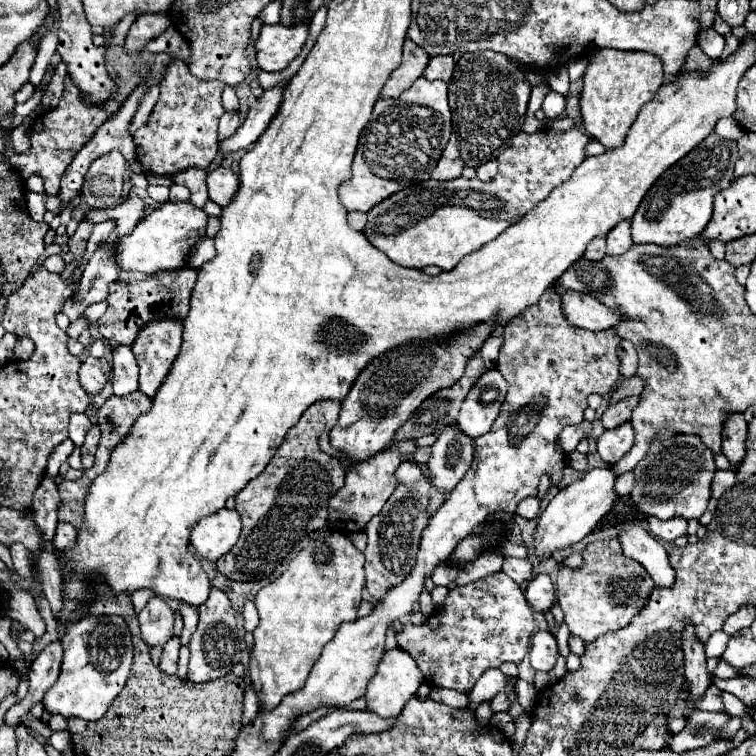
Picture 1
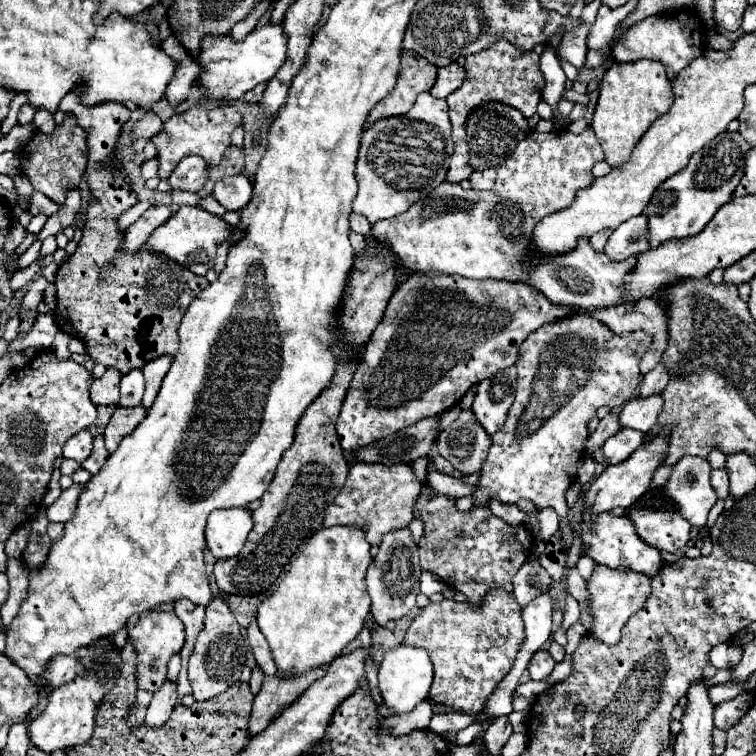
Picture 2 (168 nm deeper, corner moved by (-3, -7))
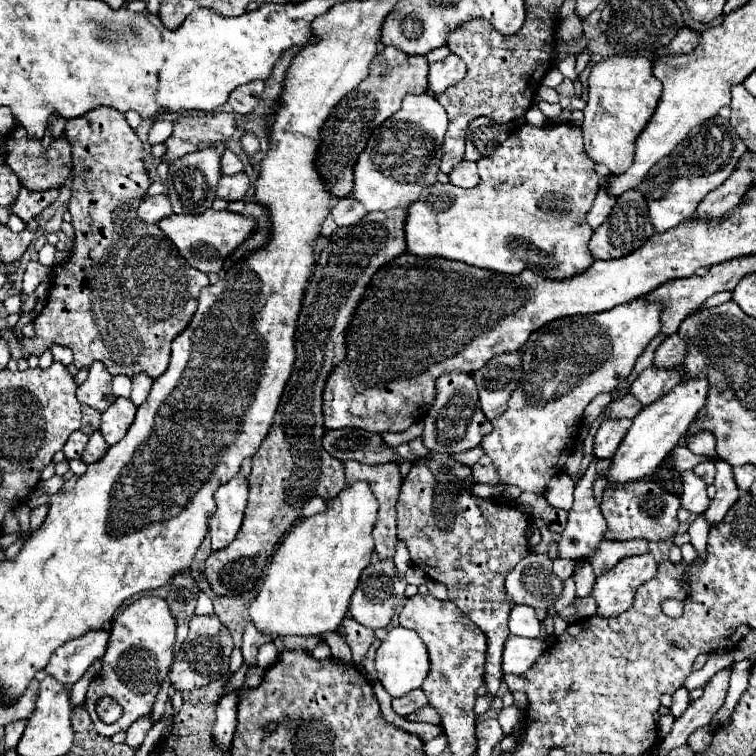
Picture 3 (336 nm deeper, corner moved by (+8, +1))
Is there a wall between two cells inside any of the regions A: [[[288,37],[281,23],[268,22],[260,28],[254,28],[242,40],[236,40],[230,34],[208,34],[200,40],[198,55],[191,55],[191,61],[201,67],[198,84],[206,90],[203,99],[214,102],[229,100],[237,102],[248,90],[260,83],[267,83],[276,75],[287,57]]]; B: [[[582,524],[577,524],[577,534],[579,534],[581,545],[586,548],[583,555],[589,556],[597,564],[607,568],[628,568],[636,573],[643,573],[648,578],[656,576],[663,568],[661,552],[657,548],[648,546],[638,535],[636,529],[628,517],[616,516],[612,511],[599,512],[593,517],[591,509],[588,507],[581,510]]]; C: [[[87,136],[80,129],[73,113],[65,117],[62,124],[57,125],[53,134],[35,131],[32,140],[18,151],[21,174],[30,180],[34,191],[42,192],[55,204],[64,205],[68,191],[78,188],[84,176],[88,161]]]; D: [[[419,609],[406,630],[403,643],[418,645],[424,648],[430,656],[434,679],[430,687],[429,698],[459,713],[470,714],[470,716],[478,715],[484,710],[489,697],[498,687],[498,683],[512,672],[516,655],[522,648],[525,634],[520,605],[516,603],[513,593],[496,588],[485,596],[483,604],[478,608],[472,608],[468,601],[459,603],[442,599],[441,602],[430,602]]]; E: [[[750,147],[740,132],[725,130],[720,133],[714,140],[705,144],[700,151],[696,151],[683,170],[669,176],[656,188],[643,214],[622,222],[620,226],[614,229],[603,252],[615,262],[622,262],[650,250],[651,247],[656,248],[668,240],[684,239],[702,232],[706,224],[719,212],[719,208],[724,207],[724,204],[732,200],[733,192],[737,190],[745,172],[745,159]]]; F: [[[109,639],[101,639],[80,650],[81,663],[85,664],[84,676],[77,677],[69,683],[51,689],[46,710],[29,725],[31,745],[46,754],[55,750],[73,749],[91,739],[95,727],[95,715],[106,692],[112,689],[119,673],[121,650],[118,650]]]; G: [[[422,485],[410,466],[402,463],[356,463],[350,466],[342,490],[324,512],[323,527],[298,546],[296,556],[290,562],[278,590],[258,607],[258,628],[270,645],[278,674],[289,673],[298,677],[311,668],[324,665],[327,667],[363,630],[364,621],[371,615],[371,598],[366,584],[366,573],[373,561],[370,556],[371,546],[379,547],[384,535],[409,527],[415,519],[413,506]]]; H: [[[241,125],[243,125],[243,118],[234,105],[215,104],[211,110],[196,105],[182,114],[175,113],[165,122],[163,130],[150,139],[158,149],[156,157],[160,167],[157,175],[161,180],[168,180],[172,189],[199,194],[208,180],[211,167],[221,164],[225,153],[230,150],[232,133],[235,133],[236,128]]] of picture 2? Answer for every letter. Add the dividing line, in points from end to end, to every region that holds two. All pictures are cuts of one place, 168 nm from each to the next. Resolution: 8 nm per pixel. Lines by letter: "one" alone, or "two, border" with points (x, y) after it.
A: one
B: one
C: one
D: one
E: two, border (644, 212), (647, 218), (648, 240), (651, 246)
F: one
G: two, border (323, 527), (338, 524), (359, 525), (364, 529), (366, 539), (371, 545)
H: two, border (210, 167), (199, 155), (187, 155), (171, 171), (168, 179)

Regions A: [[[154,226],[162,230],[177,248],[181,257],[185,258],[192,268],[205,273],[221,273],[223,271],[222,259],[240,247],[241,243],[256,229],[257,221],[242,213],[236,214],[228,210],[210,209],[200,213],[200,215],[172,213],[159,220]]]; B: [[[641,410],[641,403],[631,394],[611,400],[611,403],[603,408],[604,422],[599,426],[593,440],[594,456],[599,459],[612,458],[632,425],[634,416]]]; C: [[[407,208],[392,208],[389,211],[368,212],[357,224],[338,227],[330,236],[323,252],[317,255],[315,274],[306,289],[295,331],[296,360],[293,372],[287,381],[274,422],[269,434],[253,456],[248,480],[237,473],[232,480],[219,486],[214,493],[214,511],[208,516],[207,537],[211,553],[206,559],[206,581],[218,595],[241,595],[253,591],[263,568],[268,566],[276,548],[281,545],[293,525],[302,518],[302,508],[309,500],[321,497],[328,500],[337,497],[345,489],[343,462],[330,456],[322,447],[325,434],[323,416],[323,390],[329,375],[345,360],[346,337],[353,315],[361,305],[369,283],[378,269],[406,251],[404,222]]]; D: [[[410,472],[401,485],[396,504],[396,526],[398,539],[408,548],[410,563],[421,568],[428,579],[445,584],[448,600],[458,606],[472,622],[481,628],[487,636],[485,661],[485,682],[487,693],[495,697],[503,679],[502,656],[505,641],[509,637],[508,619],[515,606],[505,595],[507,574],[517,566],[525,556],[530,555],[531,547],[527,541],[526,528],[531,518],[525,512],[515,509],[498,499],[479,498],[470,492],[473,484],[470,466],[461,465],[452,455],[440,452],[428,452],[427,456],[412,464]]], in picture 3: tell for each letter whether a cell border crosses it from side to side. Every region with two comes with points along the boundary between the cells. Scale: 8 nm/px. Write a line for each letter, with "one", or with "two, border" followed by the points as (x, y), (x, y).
A: one
B: two, border (603, 420), (609, 418), (628, 418), (631, 421)
C: two, border (248, 480), (247, 503), (237, 534), (225, 547), (212, 551)
D: one

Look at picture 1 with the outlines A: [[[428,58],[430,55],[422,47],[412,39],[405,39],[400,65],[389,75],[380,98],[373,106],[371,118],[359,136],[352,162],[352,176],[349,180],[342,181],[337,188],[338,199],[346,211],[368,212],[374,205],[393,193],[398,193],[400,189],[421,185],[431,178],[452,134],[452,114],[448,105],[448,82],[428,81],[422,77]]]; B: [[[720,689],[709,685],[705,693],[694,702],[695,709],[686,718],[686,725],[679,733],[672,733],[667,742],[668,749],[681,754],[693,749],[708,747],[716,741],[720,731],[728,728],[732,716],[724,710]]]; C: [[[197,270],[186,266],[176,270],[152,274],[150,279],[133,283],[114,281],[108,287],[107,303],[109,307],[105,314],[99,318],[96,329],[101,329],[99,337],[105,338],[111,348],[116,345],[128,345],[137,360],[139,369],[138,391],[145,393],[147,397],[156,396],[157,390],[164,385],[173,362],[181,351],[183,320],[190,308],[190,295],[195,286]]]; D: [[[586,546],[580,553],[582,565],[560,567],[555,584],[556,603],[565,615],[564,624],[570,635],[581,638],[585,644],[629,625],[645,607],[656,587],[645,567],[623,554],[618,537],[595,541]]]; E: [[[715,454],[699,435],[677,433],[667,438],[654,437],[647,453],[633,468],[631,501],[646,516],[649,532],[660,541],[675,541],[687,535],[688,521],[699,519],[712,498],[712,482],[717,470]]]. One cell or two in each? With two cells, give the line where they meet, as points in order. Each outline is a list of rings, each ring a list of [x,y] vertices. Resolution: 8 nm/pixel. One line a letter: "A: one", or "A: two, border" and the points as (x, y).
A: two, border (421, 76), (398, 96), (380, 98)
B: two, border (695, 709), (709, 710), (723, 710)
C: two, border (183, 318), (179, 316), (152, 318), (137, 330), (130, 346)
D: one
E: two, border (646, 518), (651, 515), (661, 519), (682, 517), (686, 520)

